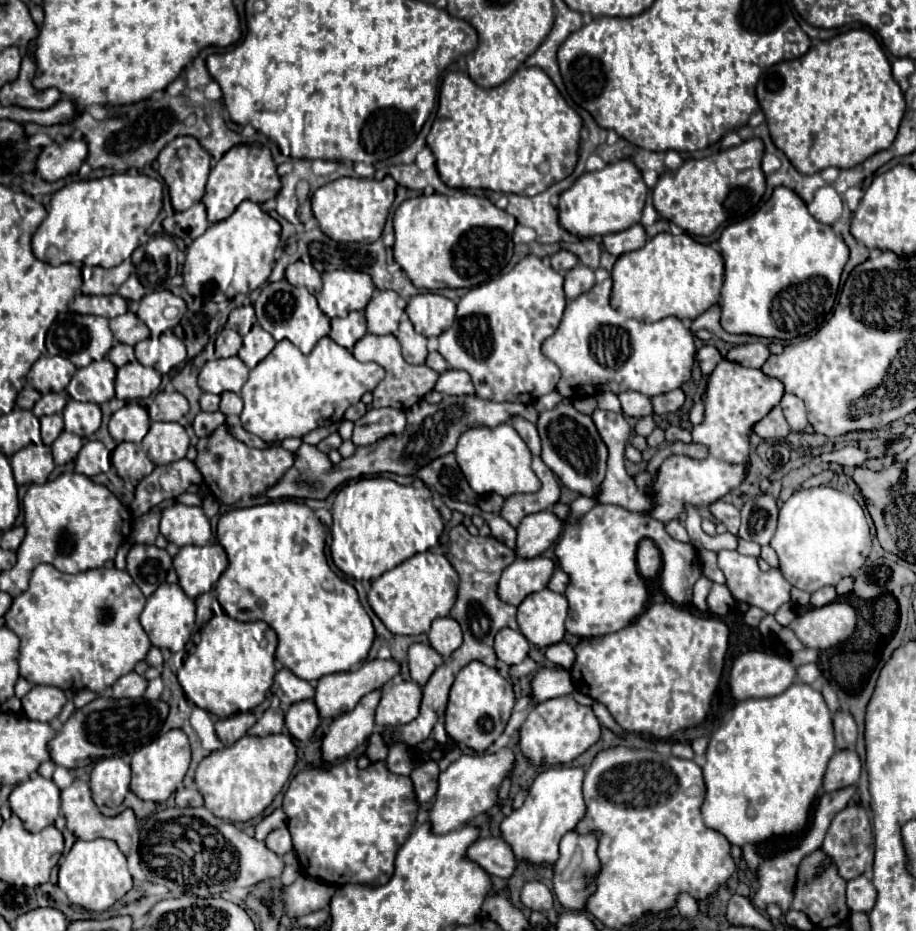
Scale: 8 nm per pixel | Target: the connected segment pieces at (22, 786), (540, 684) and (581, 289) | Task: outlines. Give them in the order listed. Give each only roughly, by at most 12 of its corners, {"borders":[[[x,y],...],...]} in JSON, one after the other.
{"borders":[[[36,775],[14,787],[10,807],[30,833],[54,825],[60,789]],[[540,669],[532,697],[546,701],[574,691],[566,669]],[[576,265],[564,275],[568,301],[594,285],[594,271]]]}

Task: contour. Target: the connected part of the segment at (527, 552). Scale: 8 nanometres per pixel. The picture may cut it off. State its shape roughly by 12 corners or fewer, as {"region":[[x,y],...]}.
{"region":[[532,513],[518,525],[516,555],[540,557],[562,531],[554,513]]}

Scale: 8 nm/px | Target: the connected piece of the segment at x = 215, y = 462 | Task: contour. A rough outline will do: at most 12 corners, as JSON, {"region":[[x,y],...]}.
{"region":[[228,423],[196,445],[212,495],[234,505],[282,481],[294,453],[242,445]]}

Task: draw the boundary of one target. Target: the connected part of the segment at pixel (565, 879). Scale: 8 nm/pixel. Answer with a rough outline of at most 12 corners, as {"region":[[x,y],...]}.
{"region":[[568,831],[554,865],[554,893],[584,909],[600,861],[594,835]]}

